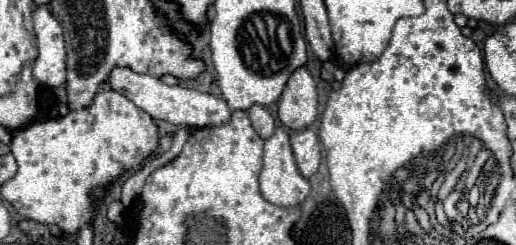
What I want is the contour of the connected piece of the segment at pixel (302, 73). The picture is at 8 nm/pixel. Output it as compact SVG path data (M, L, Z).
M298 68L290 76L278 100L278 118L286 128L302 130L308 128L316 120L316 116L318 116L316 82L306 68Z

